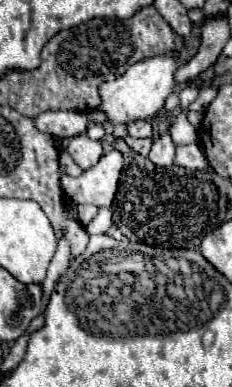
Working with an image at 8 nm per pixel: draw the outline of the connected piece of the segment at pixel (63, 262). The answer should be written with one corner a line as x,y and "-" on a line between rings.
61,236
59,242
57,242
57,252
55,252
51,264
49,264
49,270
47,270
47,278
45,278
45,282
41,284
45,294
49,294
49,292
55,288
57,278
63,276
63,274
67,272
67,268
69,268
69,260
71,260
71,252
69,252
69,248
67,248
67,240
65,240
65,236

